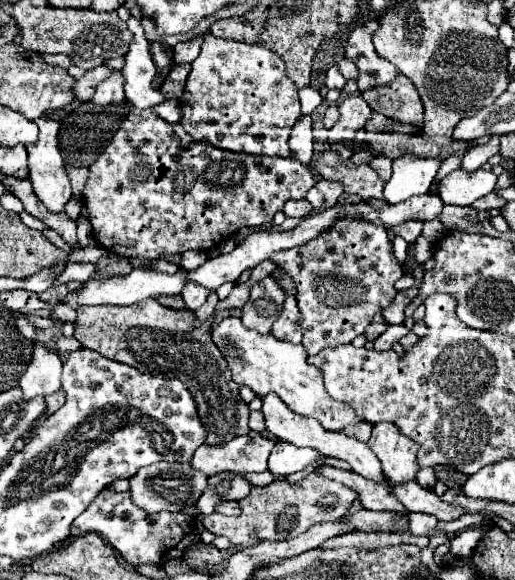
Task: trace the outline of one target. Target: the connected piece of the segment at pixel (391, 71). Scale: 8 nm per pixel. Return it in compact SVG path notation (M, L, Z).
M377 21L357 25L355 31L351 31L345 41L345 57L349 61L353 61L359 69L357 85L359 85L361 93L365 89L389 85L389 81L393 81L399 75L397 67L393 63L389 63L377 55L373 41L371 41L371 33L375 29L377 29Z

